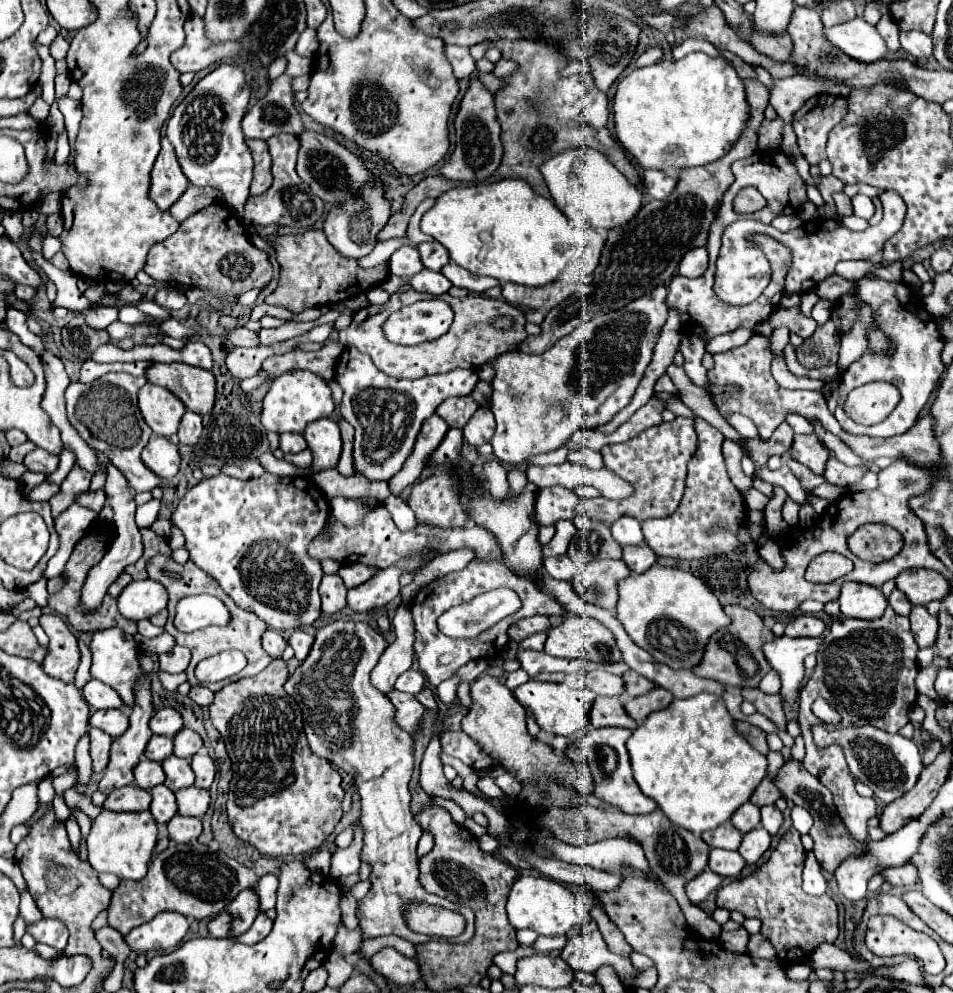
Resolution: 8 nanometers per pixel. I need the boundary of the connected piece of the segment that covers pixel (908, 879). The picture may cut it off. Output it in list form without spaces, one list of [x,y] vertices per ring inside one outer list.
[[[906,863],[902,867],[892,867],[880,873],[886,881],[890,881],[892,885],[900,885],[900,887],[912,887],[918,881],[918,869],[914,869],[914,865]]]

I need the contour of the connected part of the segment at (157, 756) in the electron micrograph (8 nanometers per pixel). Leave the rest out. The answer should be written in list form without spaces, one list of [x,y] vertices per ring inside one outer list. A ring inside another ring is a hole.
[[[152,735],[148,745],[146,745],[146,757],[152,761],[164,761],[166,757],[172,755],[172,739],[170,737],[162,737],[162,735]]]

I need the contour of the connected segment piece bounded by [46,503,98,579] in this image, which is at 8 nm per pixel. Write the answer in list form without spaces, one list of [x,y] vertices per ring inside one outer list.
[[[74,503],[70,509],[66,509],[66,513],[62,513],[56,519],[56,531],[60,535],[60,549],[58,553],[48,561],[48,569],[46,569],[46,577],[56,577],[64,571],[64,565],[76,545],[76,541],[80,541],[86,531],[90,529],[90,525],[98,519],[98,513],[94,513],[92,509],[84,509],[82,505]]]

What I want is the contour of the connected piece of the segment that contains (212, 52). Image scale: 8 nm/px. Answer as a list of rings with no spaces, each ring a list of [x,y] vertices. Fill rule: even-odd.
[[[192,15],[186,25],[186,41],[184,45],[172,53],[170,63],[180,71],[180,73],[190,73],[190,71],[200,71],[206,69],[214,63],[220,63],[224,59],[238,59],[244,55],[242,47],[238,43],[218,43],[218,45],[210,45],[210,41],[206,41],[206,27],[202,17]]]

